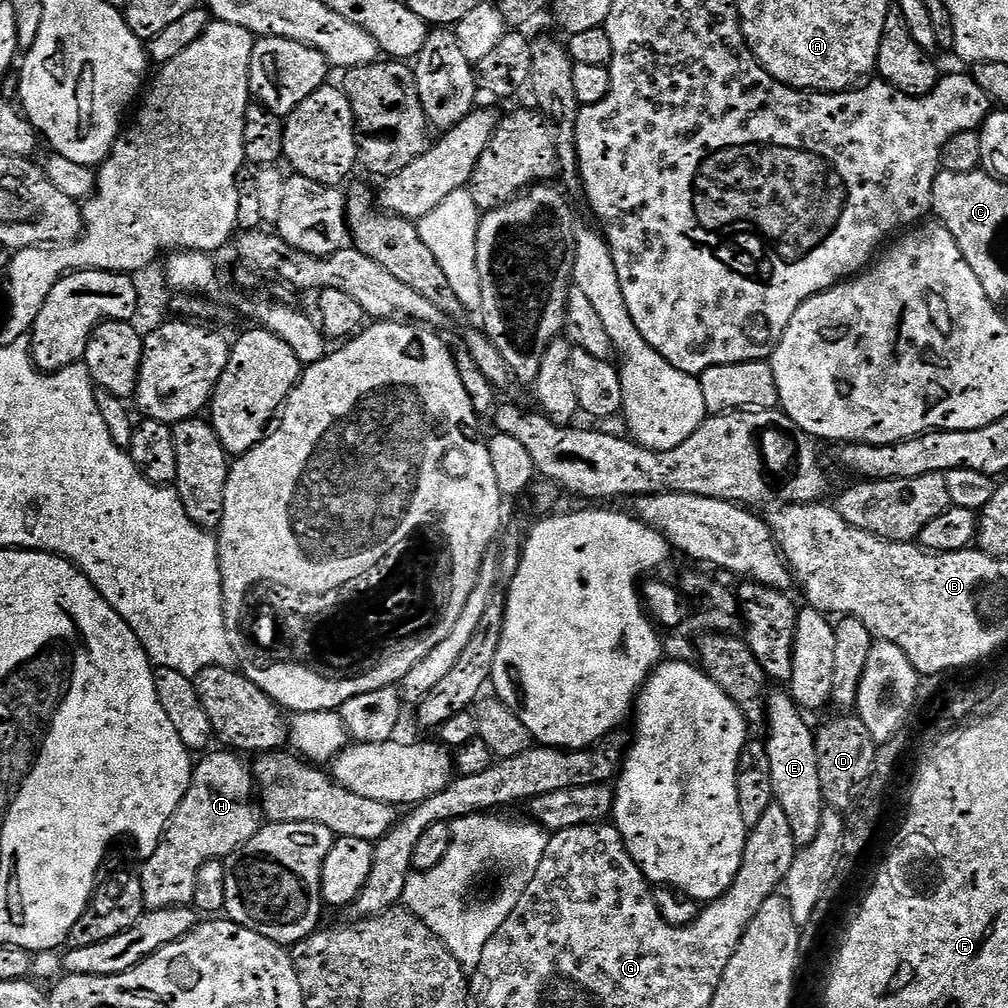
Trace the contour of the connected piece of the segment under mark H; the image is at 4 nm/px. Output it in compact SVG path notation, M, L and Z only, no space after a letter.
M209 751L207 753L209 756L201 764L199 761L193 767L190 790L186 790L186 798L182 798L178 810L172 815L172 820L165 828L164 836L158 842L154 854L143 861L144 869L139 869L138 875L145 909L178 908L191 905L198 870L202 870L206 862L227 858L234 849L245 844L262 826L261 813L254 803L254 777L249 765L247 763L244 765L240 761L243 759L231 751L219 751Z

